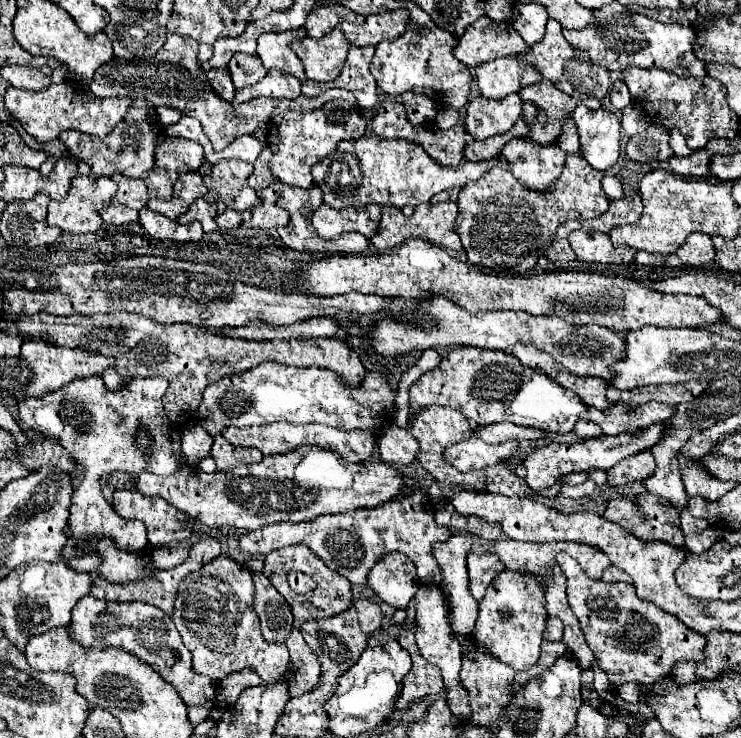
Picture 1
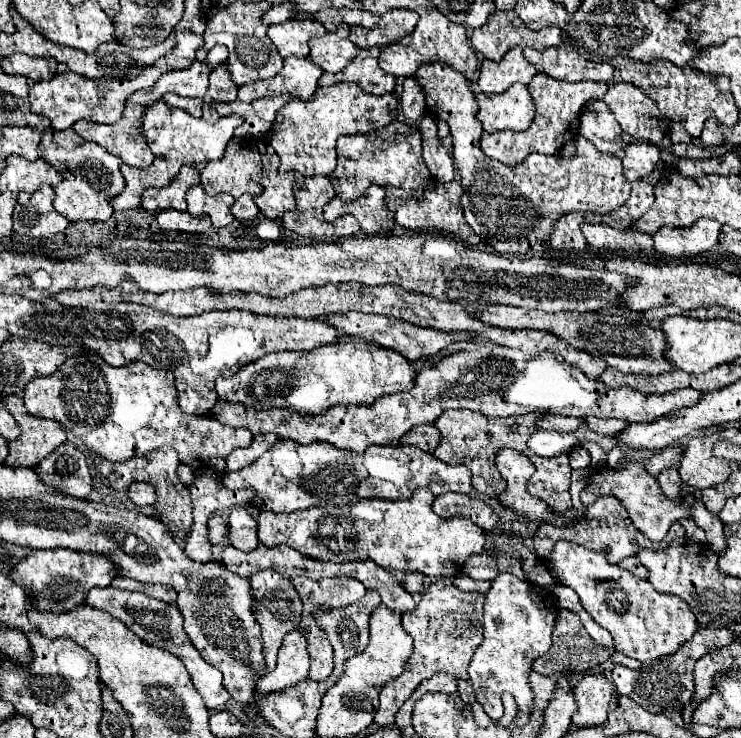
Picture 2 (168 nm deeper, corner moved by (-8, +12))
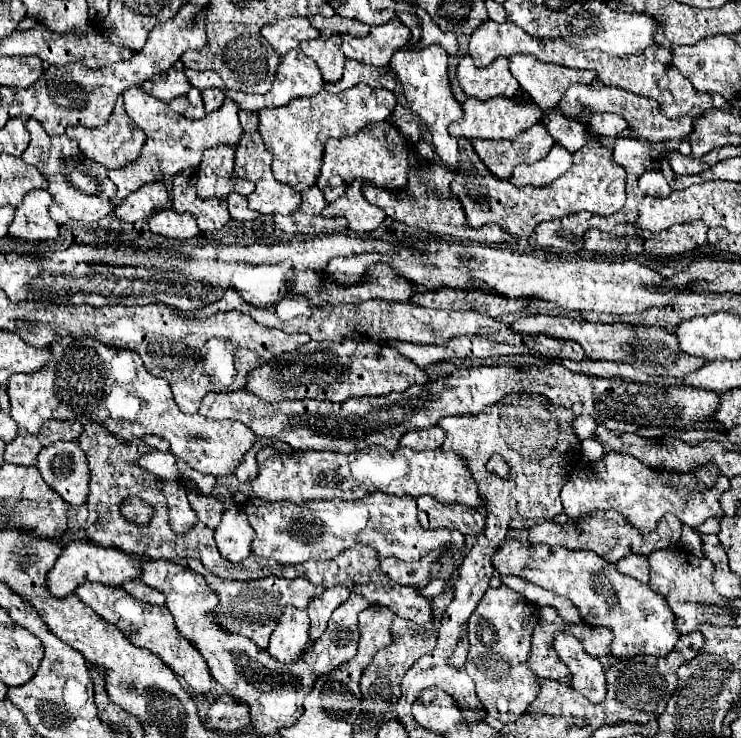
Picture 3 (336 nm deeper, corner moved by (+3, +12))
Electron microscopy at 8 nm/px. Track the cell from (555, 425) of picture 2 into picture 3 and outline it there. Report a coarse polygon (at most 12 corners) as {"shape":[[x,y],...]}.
{"shape":[[578,416],[572,430],[580,440],[592,438],[596,420]]}

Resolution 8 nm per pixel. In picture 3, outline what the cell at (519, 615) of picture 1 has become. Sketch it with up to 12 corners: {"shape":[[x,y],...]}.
{"shape":[[488,588],[468,620],[466,672],[486,714],[518,720],[538,606]]}

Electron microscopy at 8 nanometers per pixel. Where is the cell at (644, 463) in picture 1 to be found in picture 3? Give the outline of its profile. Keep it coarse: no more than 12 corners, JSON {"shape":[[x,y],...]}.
{"shape":[[596,438],[582,442],[582,458],[596,462],[602,456],[602,446]]}

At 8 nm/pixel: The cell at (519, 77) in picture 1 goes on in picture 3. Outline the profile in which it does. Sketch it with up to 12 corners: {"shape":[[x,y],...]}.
{"shape":[[464,54],[456,78],[466,96],[512,98],[508,60],[476,68]]}

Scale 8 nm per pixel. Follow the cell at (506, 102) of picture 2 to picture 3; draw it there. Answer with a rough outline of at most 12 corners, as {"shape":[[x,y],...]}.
{"shape":[[468,98],[454,138],[512,140],[542,118],[538,104]]}

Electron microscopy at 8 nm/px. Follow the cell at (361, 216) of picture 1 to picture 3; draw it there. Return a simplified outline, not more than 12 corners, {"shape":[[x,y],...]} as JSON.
{"shape":[[354,180],[336,202],[338,216],[352,232],[372,232],[386,218],[362,196]]}

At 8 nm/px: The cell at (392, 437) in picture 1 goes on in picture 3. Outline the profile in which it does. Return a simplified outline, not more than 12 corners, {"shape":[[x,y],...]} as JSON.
{"shape":[[440,426],[406,432],[400,446],[436,450],[446,432]]}

